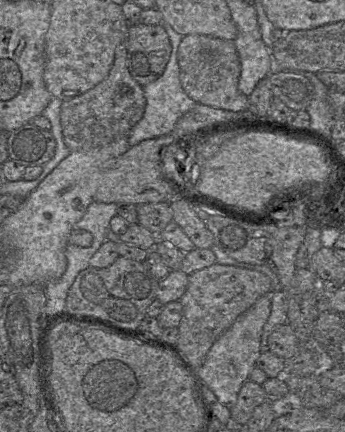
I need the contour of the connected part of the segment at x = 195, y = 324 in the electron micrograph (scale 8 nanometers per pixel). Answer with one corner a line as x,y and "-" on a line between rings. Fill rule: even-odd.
215,263
190,274
187,289
179,300
183,317
178,326
178,348
192,365
200,368
220,335
260,297
271,293
270,278
256,270

